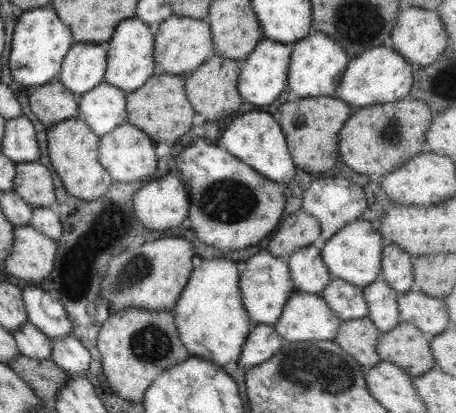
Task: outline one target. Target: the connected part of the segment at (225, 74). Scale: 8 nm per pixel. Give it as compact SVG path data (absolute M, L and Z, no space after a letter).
M211 54L205 59L204 63L201 63L198 67L190 73L190 75L184 77L184 93L186 99L190 101L192 109L196 113L200 113L204 119L208 121L214 121L218 119L220 115L228 115L228 113L234 113L242 103L243 99L238 94L236 89L236 79L238 77L238 65L234 60Z

